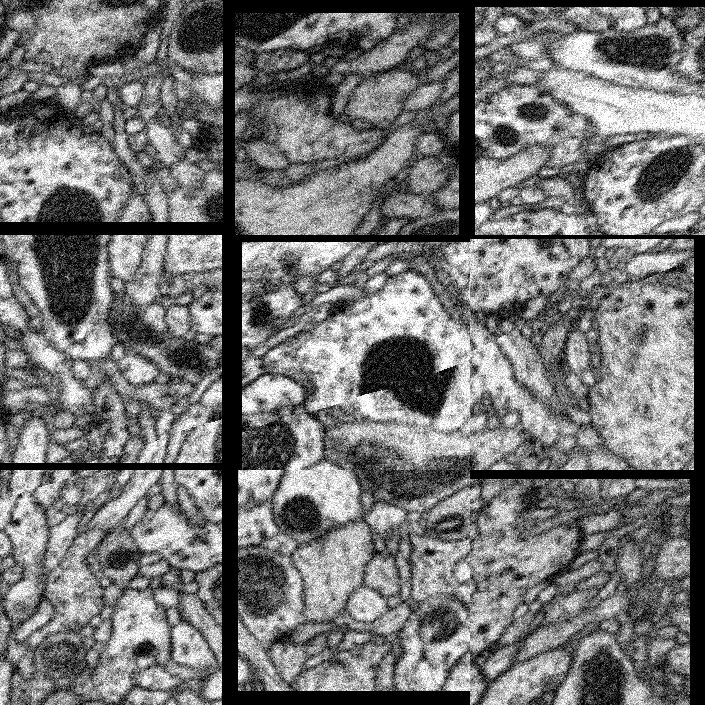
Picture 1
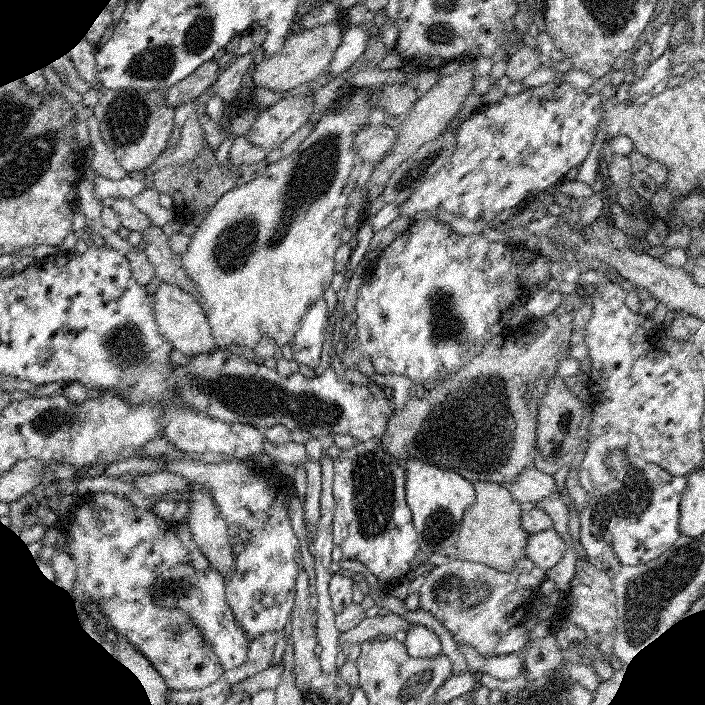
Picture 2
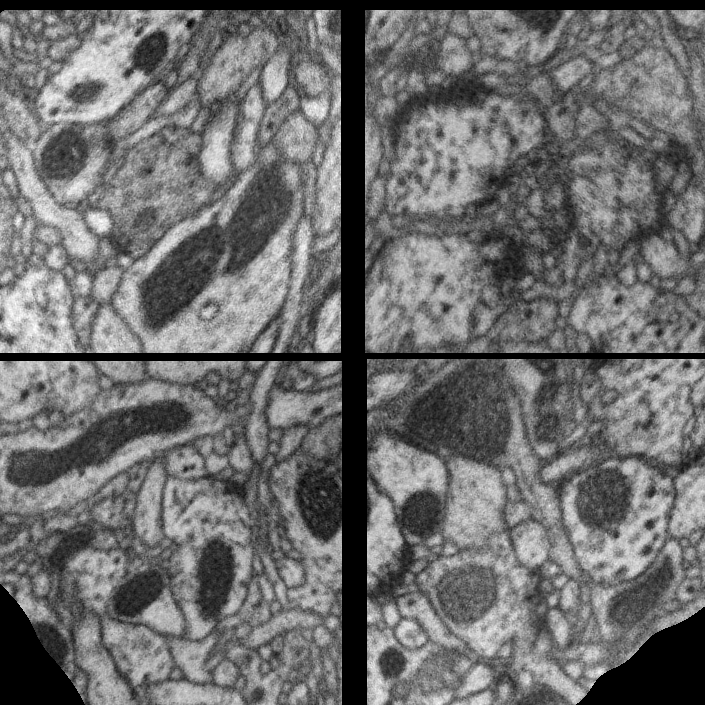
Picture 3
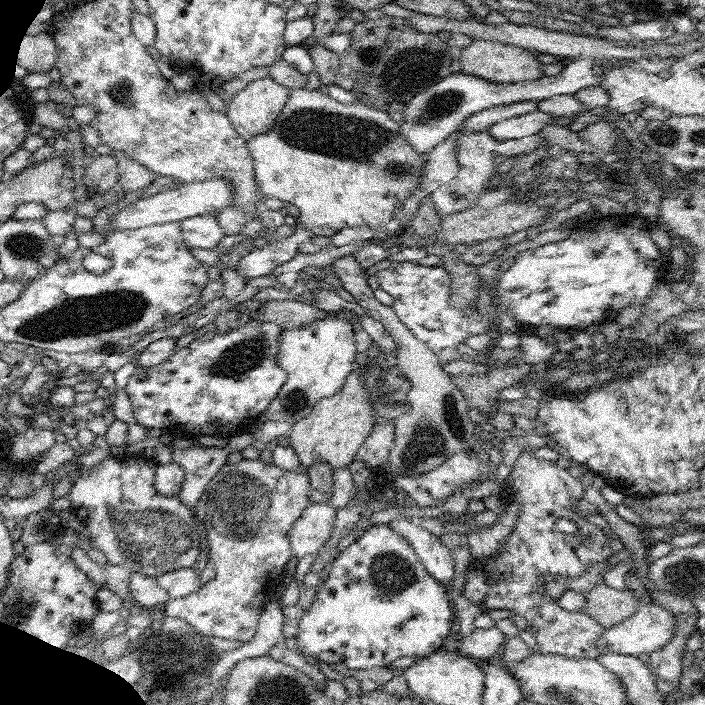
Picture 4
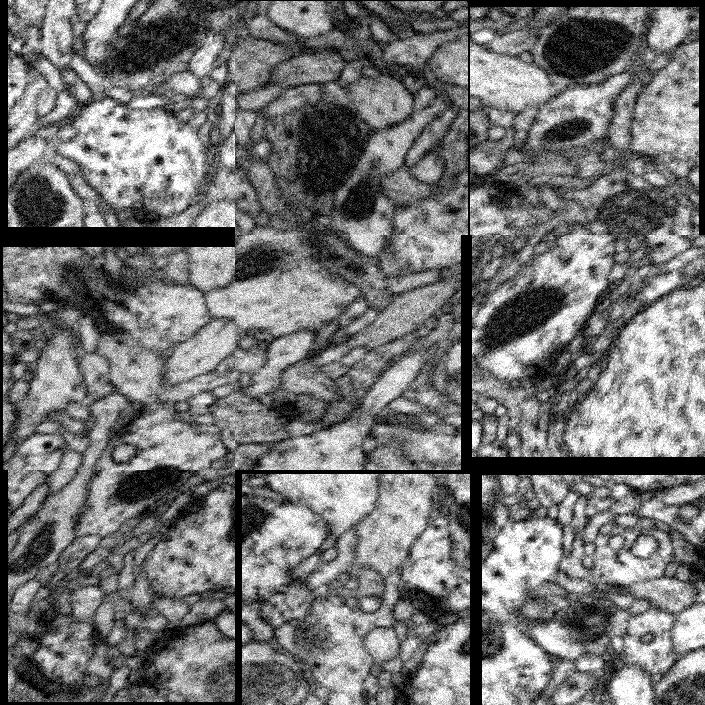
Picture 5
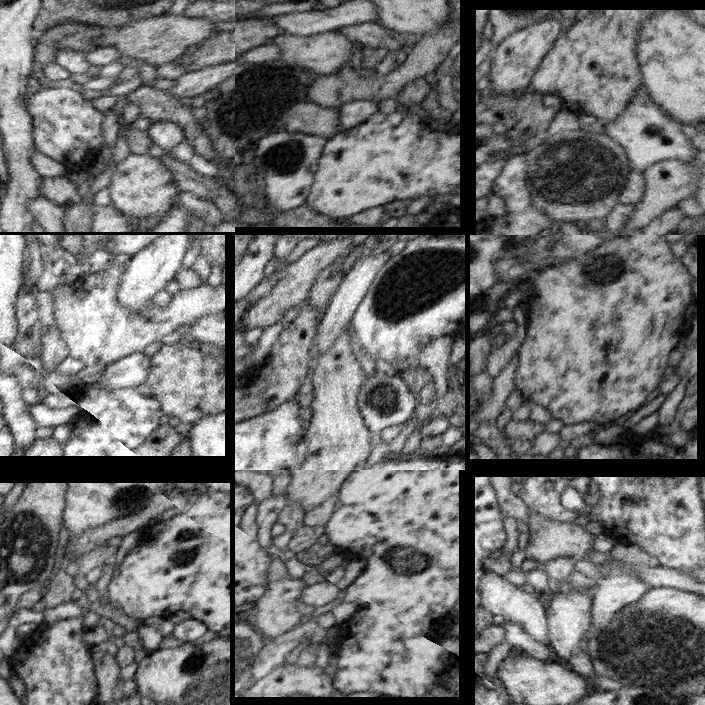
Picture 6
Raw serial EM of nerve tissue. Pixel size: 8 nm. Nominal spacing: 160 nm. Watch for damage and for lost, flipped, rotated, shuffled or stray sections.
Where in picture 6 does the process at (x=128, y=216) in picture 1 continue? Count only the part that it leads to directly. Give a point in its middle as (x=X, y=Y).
(x=144, y=186)

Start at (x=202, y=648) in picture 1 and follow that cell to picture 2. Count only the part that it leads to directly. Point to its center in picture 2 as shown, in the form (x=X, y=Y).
(x=420, y=641)

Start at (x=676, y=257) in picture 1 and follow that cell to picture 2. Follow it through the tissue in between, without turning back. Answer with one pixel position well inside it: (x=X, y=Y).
(x=661, y=69)

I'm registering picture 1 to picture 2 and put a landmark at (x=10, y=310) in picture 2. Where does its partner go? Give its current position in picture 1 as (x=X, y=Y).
(x=0, y=124)

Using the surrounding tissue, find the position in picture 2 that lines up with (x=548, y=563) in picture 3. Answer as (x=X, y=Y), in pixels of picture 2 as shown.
(x=557, y=566)

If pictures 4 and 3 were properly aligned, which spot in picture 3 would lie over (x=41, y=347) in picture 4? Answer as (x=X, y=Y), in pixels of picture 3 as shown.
(x=223, y=623)

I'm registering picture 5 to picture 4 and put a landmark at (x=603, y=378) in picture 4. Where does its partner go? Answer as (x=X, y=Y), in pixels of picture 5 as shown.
(x=598, y=374)

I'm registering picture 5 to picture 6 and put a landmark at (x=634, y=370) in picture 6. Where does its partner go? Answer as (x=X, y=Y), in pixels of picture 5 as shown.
(x=692, y=430)

